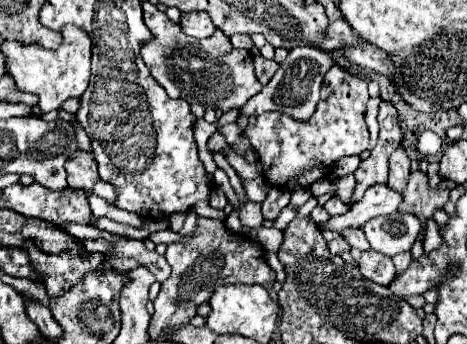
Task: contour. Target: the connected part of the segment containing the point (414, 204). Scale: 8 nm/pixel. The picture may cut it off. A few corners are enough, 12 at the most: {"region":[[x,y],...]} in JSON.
{"region":[[411,172],[399,212],[415,214],[423,232],[449,192],[429,188],[427,176]]}

